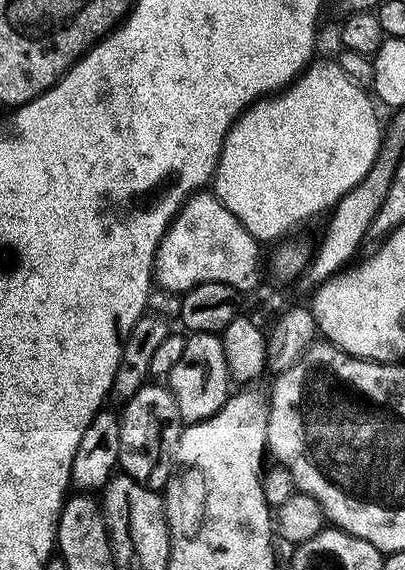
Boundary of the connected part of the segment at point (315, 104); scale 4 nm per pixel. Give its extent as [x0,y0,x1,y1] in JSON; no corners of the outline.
[215,63,383,245]

